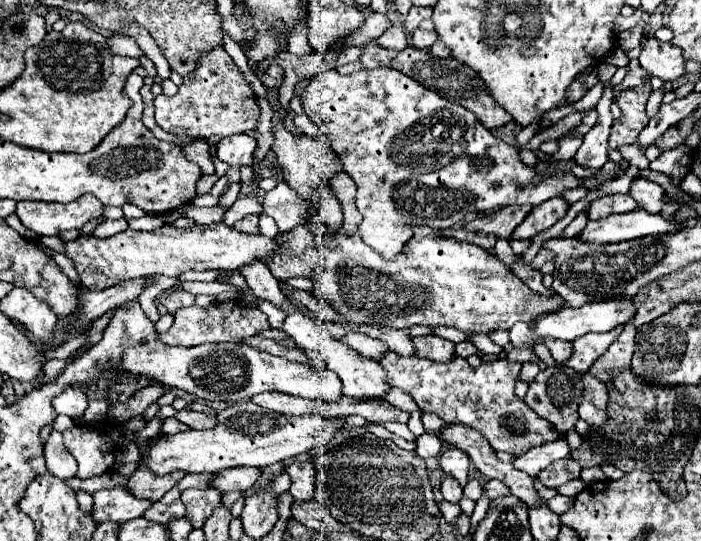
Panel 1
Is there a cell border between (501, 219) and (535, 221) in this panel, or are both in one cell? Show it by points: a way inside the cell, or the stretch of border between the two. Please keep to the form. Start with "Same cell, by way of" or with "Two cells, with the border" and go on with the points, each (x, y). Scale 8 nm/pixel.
Two cells, with the border (511, 239), (512, 232), (524, 221), (524, 218), (526, 218), (526, 216), (532, 211), (532, 207)

